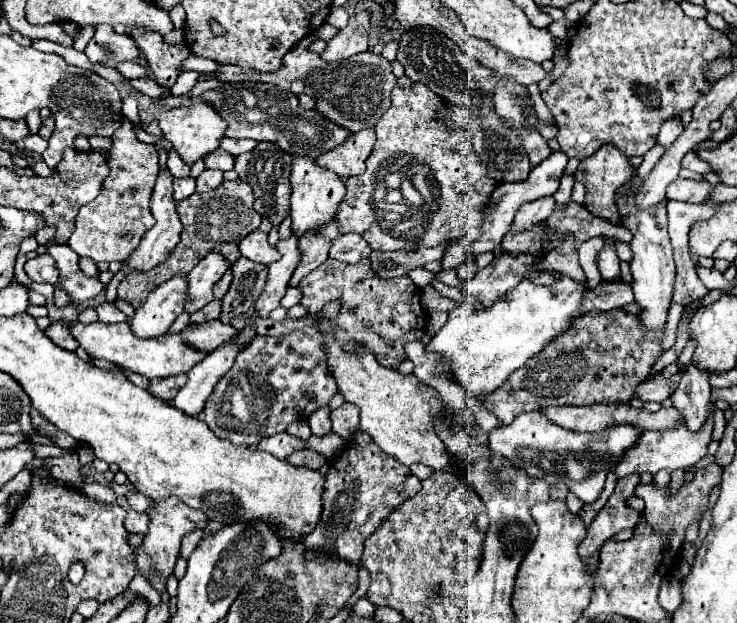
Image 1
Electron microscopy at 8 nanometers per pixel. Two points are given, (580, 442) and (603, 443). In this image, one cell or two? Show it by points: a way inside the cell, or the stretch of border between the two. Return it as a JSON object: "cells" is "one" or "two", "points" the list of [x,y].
{"cells":"one","points":[[590,444]]}

